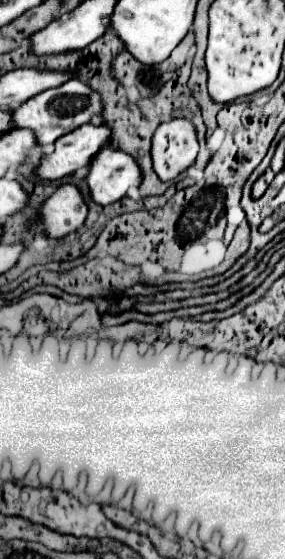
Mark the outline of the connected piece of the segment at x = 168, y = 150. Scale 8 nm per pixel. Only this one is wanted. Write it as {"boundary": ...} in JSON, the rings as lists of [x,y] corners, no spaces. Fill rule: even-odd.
{"boundary":[[[172,119],[152,135],[152,165],[162,181],[174,181],[194,163],[196,153],[196,131],[188,119]]]}

